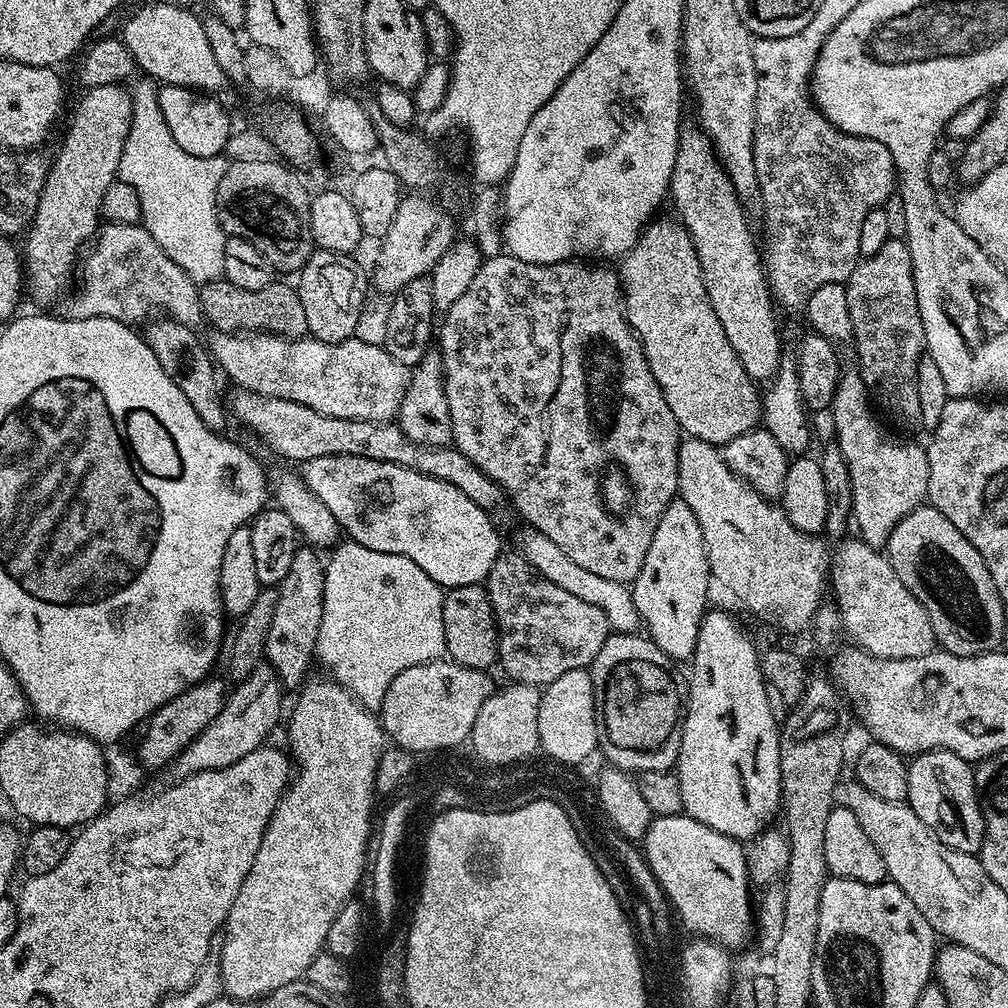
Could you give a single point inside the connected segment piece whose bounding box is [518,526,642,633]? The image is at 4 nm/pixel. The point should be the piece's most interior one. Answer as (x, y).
(615, 599)

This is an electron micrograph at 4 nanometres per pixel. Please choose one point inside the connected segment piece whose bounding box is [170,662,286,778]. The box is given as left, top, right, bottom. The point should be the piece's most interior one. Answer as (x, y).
(249, 715)

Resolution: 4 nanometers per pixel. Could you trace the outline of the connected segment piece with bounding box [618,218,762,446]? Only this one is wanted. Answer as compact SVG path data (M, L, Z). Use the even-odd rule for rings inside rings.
M660 219L649 223L636 245L619 261L624 315L640 339L646 362L680 423L681 433L723 446L761 423L762 392L738 362L734 346L726 342L726 330L710 306L690 234L679 219Z

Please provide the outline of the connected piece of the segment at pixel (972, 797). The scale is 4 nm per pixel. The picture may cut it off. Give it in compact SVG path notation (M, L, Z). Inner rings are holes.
M937 750L922 752L907 761L907 804L942 838L946 846L963 852L979 853L984 841L984 810L976 786L976 773L967 760L958 754Z

